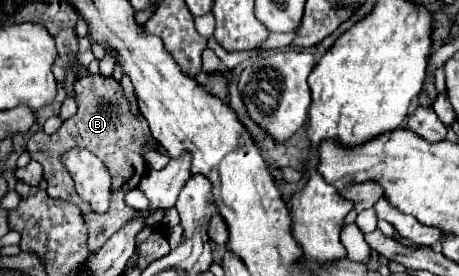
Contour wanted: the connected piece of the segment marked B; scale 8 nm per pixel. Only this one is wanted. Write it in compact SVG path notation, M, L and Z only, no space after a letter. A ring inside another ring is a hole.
M87 75L75 81L75 93L77 93L77 105L79 111L75 117L67 119L61 129L53 135L31 135L31 139L27 141L27 151L31 155L33 161L43 165L43 175L47 179L47 193L53 199L65 199L71 201L75 205L79 205L81 209L85 209L85 217L87 217L87 227L89 227L89 247L91 249L99 249L101 245L105 245L105 241L119 231L123 225L129 223L129 219L137 213L135 209L127 207L123 197L127 195L127 191L131 191L133 187L139 185L143 173L147 171L145 167L145 159L143 159L143 143L147 139L153 139L147 127L147 121L135 119L133 113L129 111L129 103L123 97L123 89L115 79L103 79L101 75ZM73 147L81 147L91 151L93 155L97 155L103 165L107 167L113 183L111 183L111 199L109 199L109 209L107 213L99 215L95 211L89 209L87 203L83 203L83 199L77 195L73 179L69 177L69 173L65 171L65 167L61 165L61 155Z

